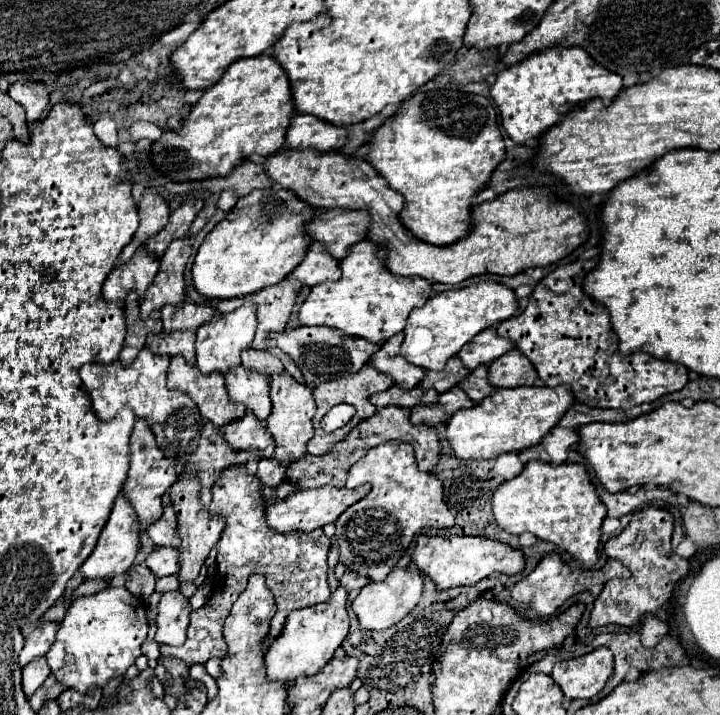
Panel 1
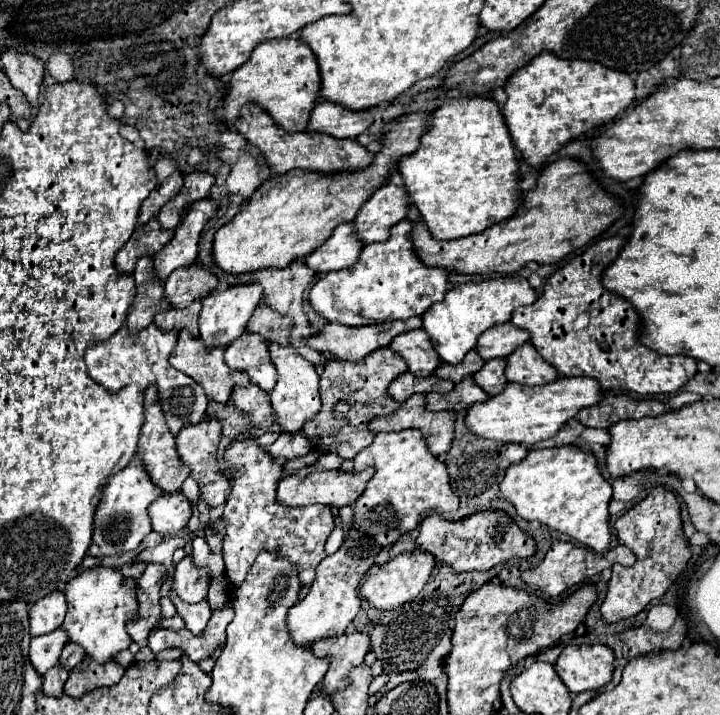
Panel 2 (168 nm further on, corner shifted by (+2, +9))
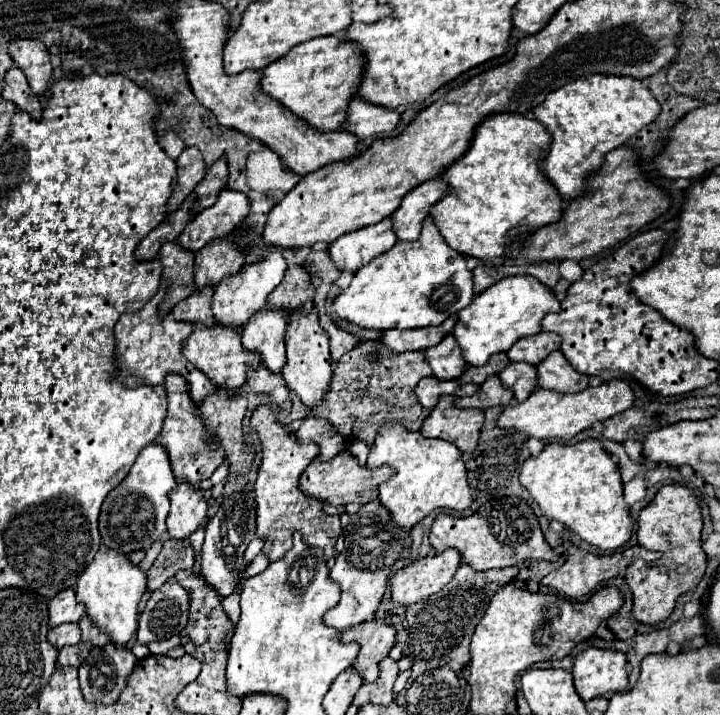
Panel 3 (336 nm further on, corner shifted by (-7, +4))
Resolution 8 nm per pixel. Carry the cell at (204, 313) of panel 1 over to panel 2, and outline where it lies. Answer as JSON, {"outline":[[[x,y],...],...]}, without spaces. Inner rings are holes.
{"outline":[[[198,264],[174,270],[164,282],[164,296],[172,308],[188,308],[200,296],[208,296],[218,286],[218,278]]]}

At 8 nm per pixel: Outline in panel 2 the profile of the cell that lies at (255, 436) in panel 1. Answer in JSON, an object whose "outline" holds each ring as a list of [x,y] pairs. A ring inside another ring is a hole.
{"outline":[[[248,384],[246,388],[236,388],[232,394],[232,404],[248,416],[252,428],[270,430],[274,424],[274,414],[268,402],[268,394],[264,394],[256,384]]]}

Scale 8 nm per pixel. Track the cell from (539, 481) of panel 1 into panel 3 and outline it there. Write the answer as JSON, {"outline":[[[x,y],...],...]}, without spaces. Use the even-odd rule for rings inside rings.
{"outline":[[[585,439],[575,445],[561,445],[561,443],[545,445],[545,449],[537,457],[529,457],[523,463],[519,481],[529,489],[529,493],[549,519],[561,521],[565,527],[573,529],[587,543],[599,549],[617,549],[629,541],[633,533],[633,519],[629,507],[623,501],[621,473],[619,467],[613,463],[611,455],[603,449],[603,445],[597,439]]]}

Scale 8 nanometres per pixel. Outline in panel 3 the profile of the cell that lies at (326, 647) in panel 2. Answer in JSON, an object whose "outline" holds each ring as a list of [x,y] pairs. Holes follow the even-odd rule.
{"outline":[[[365,621],[343,631],[341,641],[357,641],[361,645],[353,667],[367,683],[373,683],[379,677],[381,659],[385,659],[395,645],[395,627],[379,621]]]}

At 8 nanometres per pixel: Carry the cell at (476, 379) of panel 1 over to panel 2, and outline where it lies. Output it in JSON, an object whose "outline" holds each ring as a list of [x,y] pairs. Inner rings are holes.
{"outline":[[[494,358],[494,360],[486,360],[484,366],[472,374],[474,382],[488,394],[488,396],[496,396],[500,394],[500,390],[504,388],[504,384],[508,382],[504,376],[504,358]]]}

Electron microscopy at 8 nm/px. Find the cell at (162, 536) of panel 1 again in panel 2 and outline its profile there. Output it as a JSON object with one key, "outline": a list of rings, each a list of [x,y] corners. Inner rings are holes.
{"outline":[[[182,492],[164,494],[152,502],[152,506],[148,508],[148,516],[154,532],[174,536],[186,528],[192,516],[192,508]]]}

